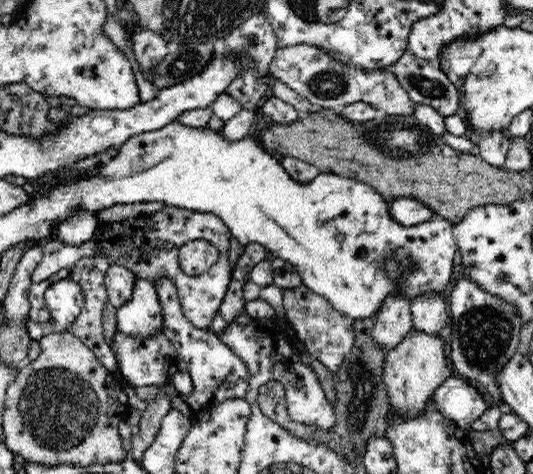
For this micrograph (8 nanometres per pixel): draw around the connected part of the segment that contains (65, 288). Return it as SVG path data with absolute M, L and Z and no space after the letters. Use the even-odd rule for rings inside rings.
M59 279L44 291L44 301L50 319L48 322L25 321L25 328L32 340L40 340L50 333L64 333L76 321L84 305L84 292L78 282Z

